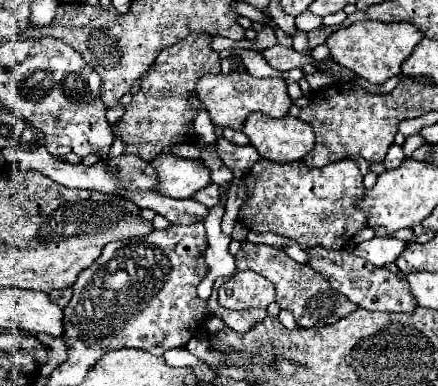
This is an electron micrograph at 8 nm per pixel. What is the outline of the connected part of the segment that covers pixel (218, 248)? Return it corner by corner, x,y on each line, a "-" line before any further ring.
224,206
214,208
212,214
206,218
204,228
208,236
208,250
206,250
206,264
208,264
208,276
200,282
198,296
208,300
212,292
212,284
218,276
234,276
236,274
236,260
228,250
230,236
224,236
220,230
220,220
224,214

